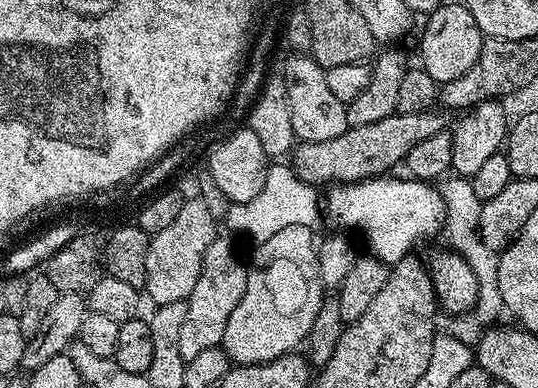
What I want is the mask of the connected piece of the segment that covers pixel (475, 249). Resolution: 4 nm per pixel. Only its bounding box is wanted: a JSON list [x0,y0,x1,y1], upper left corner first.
[438,176,503,347]

